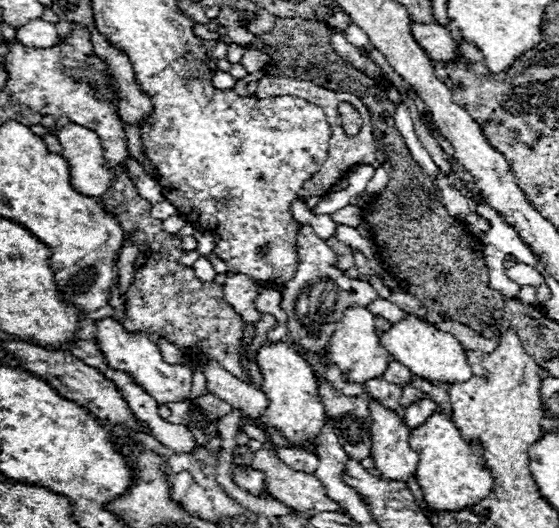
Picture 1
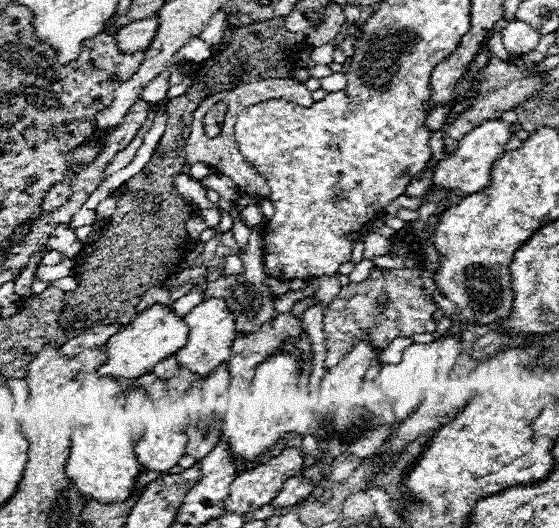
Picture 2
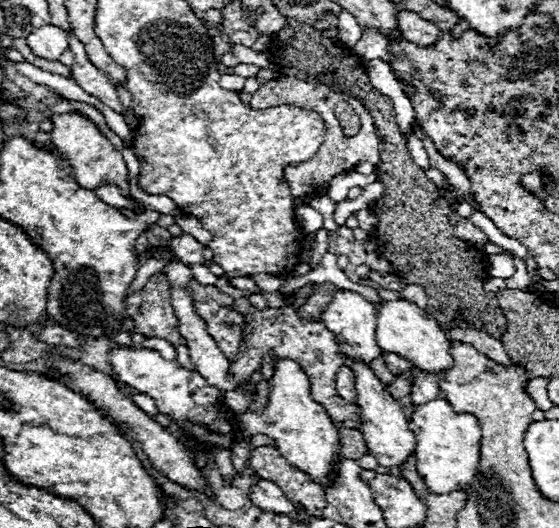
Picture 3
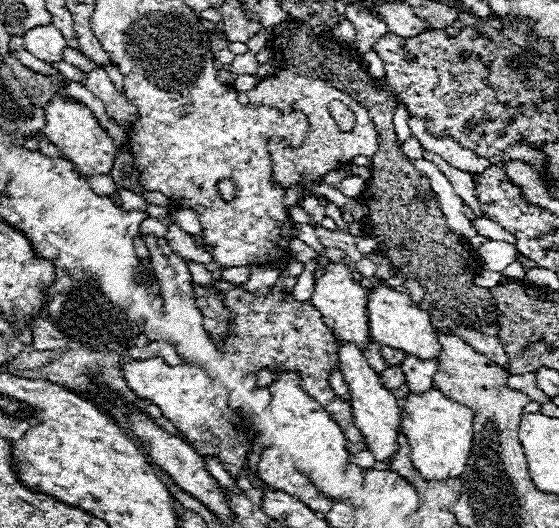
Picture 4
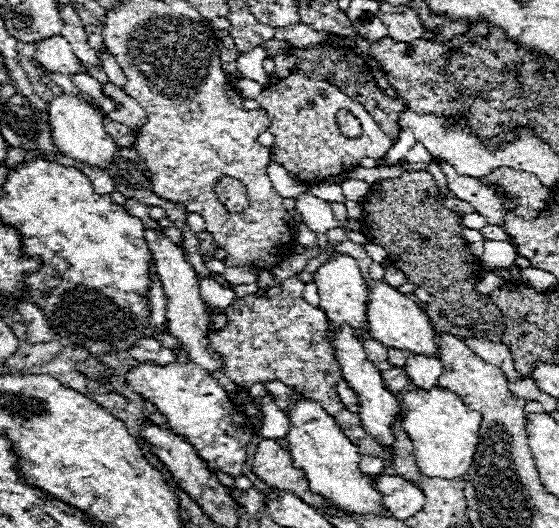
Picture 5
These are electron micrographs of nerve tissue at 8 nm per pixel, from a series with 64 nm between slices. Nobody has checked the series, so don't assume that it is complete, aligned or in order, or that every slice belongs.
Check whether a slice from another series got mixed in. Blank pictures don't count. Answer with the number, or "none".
none

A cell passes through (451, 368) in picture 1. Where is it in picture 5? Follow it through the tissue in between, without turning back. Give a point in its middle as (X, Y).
(392, 318)

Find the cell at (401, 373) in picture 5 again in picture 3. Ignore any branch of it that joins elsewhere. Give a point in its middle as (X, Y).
(402, 386)

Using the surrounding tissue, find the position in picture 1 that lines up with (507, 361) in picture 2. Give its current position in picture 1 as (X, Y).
(56, 359)

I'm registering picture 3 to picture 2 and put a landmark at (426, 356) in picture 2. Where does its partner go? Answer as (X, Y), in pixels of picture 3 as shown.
(137, 355)

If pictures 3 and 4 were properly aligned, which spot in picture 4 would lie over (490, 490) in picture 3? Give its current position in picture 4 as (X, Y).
(485, 485)

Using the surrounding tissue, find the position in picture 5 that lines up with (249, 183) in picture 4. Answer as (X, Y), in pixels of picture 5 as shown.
(254, 188)

